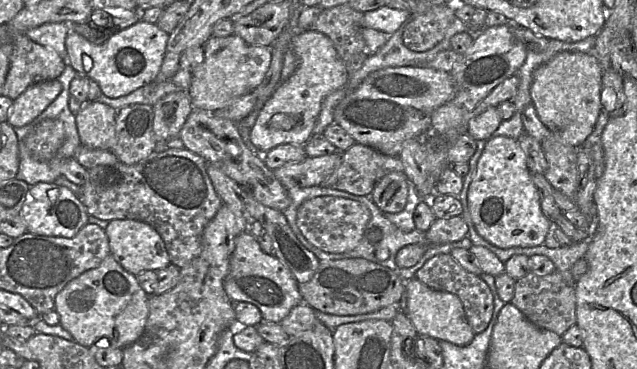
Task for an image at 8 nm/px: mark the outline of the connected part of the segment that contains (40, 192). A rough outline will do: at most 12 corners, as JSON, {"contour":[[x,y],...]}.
{"contour":[[39,182],[21,209],[28,232],[73,238],[88,213],[67,187]]}

